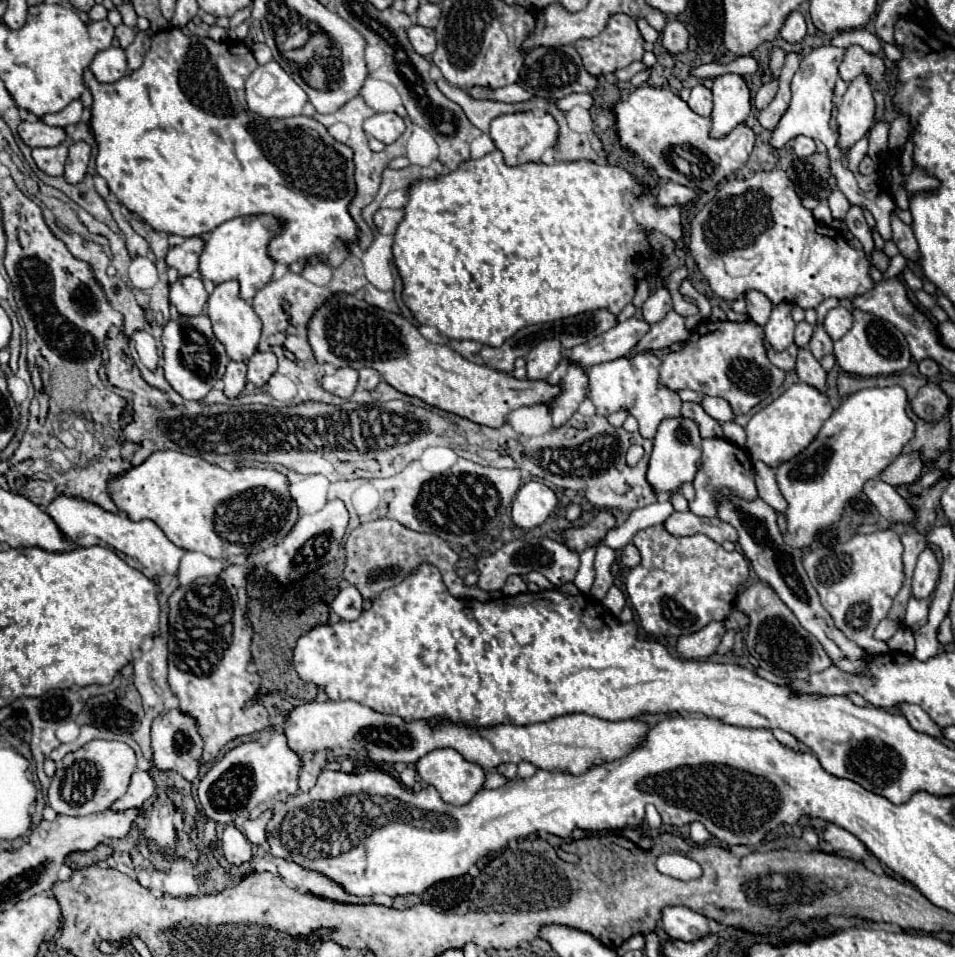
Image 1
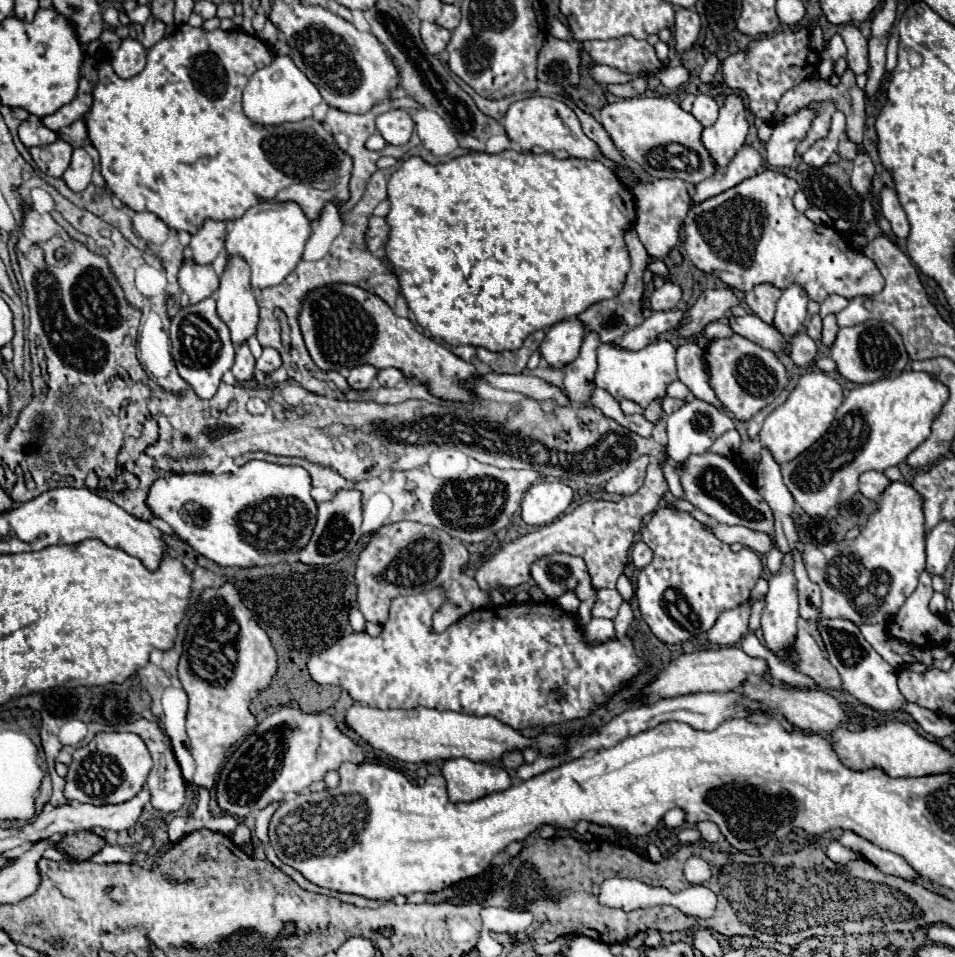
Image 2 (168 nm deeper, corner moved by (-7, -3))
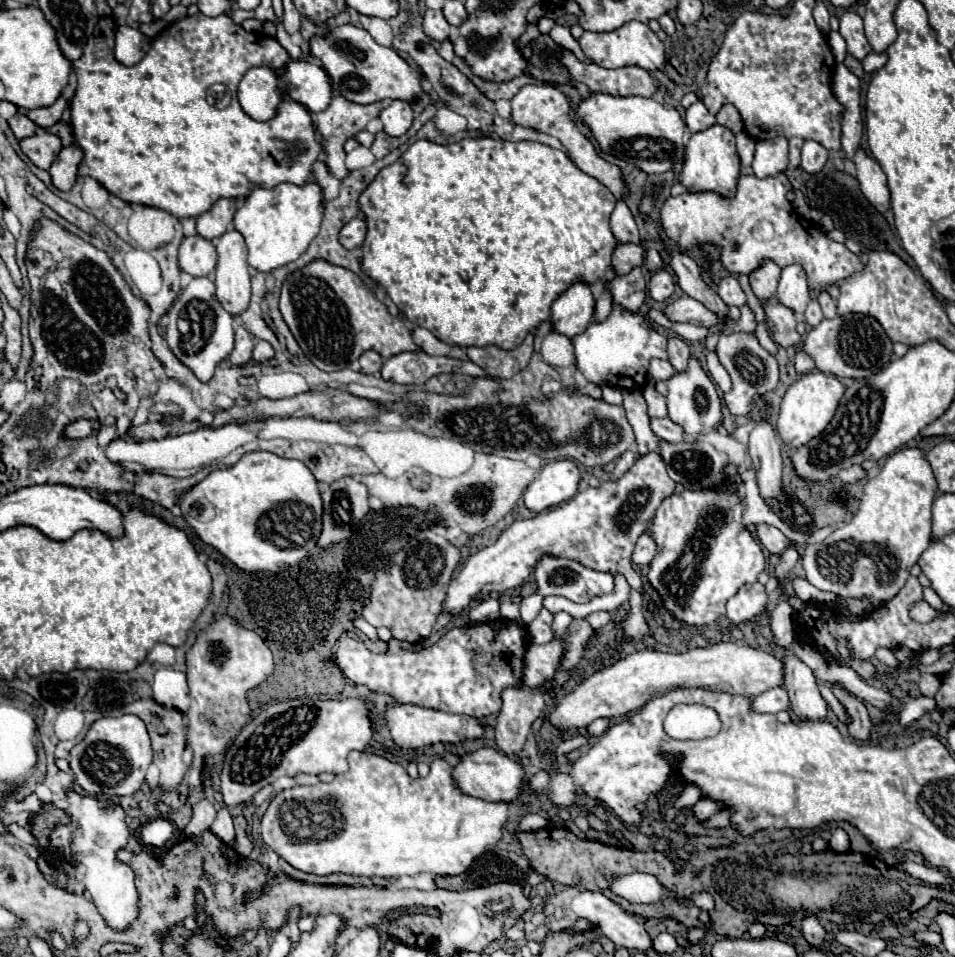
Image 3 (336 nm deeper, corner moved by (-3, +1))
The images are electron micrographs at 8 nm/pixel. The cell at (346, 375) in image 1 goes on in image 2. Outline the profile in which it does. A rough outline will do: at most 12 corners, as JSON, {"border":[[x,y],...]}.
{"border":[[368,364],[350,370],[348,384],[368,390],[378,370]]}

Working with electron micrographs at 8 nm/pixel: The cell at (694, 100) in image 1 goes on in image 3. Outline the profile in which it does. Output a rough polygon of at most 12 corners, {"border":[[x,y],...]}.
{"border":[[698,100],[686,110],[692,134],[716,124],[716,118]]}

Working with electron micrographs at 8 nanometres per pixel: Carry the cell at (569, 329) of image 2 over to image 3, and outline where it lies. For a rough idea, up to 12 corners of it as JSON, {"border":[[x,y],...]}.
{"border":[[574,282],[554,304],[554,328],[574,338],[594,316],[590,284]]}

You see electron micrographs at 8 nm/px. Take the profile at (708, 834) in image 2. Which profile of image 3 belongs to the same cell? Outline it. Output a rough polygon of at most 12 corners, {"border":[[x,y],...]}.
{"border":[[702,798],[694,806],[696,818],[706,820],[718,814],[724,804]]}

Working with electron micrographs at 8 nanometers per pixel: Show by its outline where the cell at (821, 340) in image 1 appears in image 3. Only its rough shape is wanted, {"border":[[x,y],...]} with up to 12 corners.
{"border":[[826,290],[818,294],[826,318],[836,316],[836,300]]}

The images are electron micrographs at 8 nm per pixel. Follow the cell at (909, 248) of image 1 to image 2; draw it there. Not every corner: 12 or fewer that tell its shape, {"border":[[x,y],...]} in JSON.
{"border":[[882,190],[882,214],[900,240],[910,224],[896,192]]}

